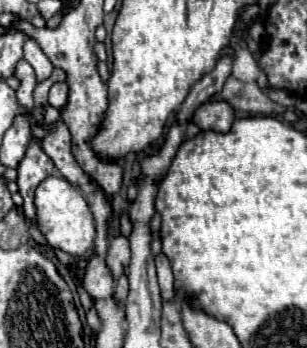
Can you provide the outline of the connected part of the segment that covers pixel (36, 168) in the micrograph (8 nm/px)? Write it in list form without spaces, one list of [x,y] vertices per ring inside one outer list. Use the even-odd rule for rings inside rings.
[[[31,139],[29,141],[29,147],[27,147],[27,153],[23,157],[23,161],[19,163],[17,167],[17,185],[19,185],[19,193],[23,197],[23,211],[25,211],[25,217],[31,221],[31,225],[37,227],[37,217],[35,217],[35,189],[37,185],[53,175],[55,171],[55,165],[51,163],[51,159],[43,153],[41,145],[37,139]]]

